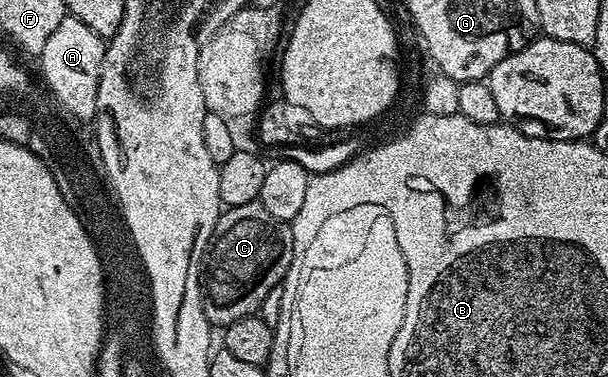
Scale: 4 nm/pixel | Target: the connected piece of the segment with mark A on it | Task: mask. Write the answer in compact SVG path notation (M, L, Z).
M68 16L60 20L56 32L48 36L48 44L44 44L40 55L42 74L50 85L49 93L56 100L66 102L78 114L99 113L98 89L100 88L100 68L106 55L106 42L88 24L79 18Z

